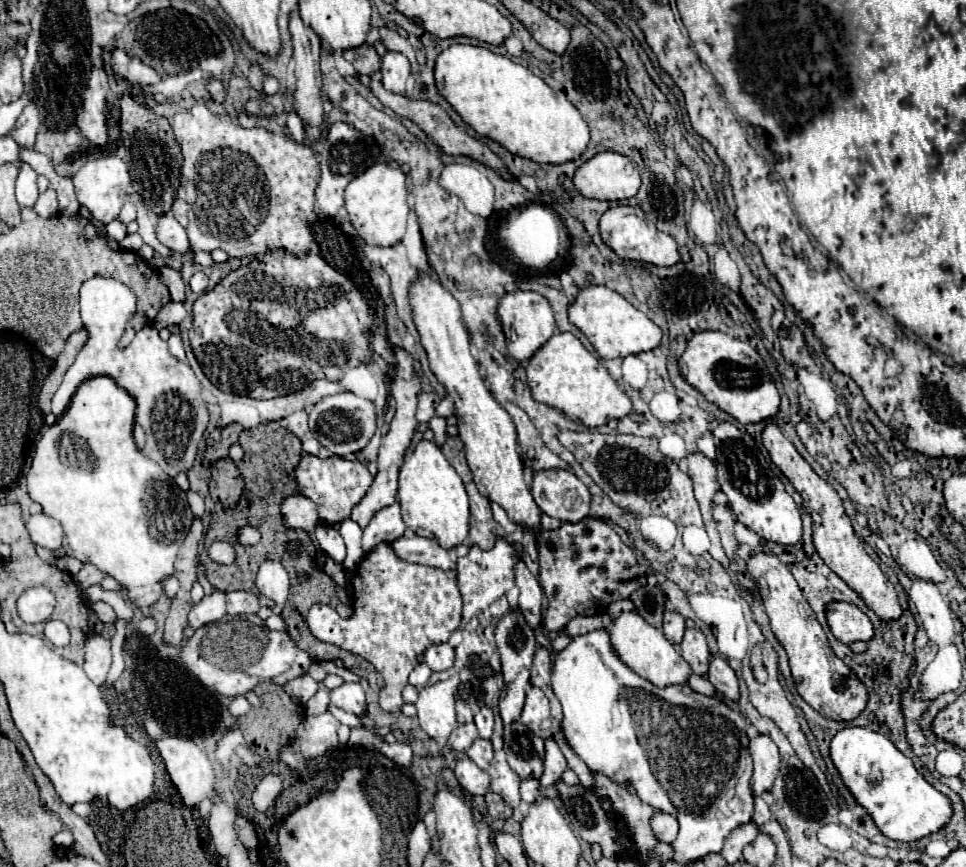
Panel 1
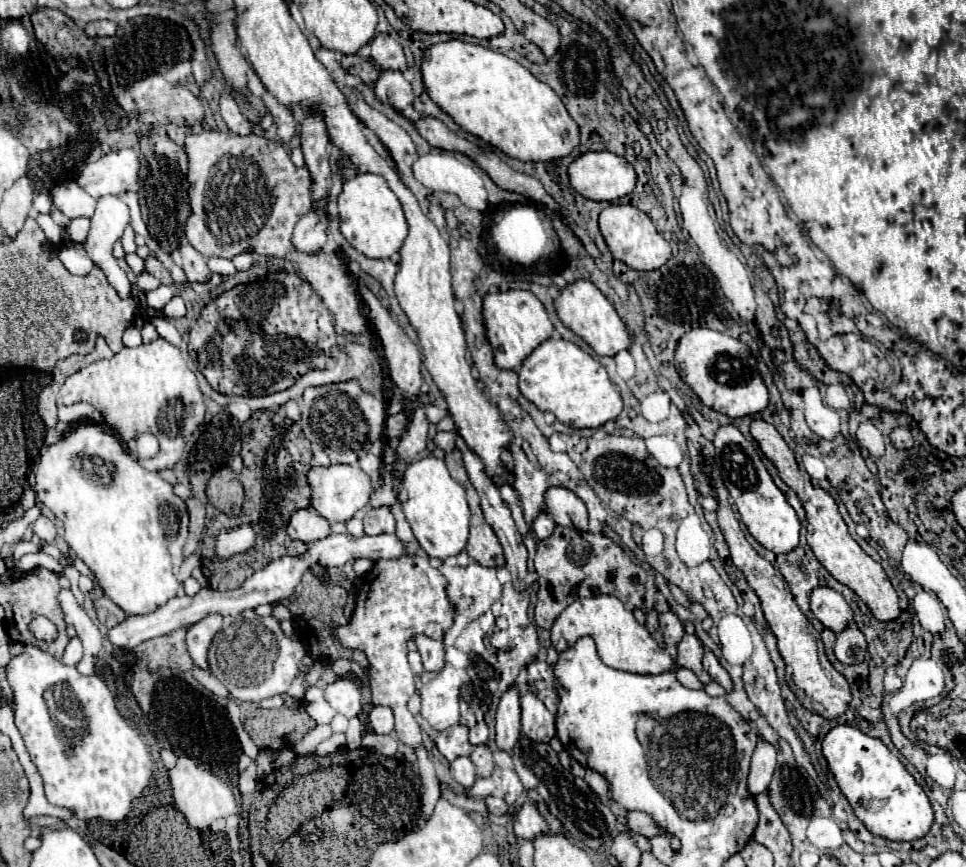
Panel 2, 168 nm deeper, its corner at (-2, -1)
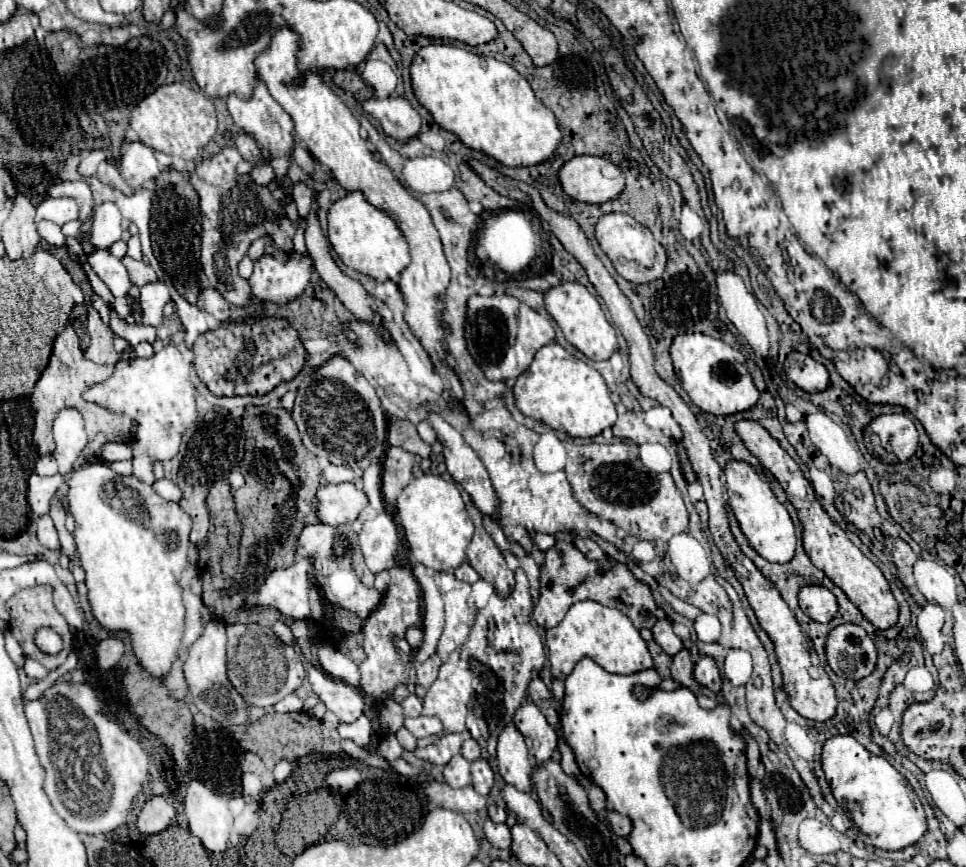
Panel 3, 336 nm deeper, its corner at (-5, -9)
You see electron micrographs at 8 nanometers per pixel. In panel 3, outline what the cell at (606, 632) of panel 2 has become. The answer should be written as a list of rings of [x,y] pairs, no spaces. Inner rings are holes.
[[[596,601],[574,603],[568,609],[566,617],[560,621],[560,625],[546,631],[546,647],[552,675],[558,679],[566,679],[572,673],[572,667],[584,657],[594,659],[608,673],[616,675],[632,675],[638,671],[654,669],[648,645],[642,639],[640,631],[632,625],[632,621],[622,611],[604,607]]]

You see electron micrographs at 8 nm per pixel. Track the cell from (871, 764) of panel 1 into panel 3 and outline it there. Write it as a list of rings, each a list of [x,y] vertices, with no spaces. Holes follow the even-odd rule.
[[[836,735],[824,743],[822,769],[838,805],[850,815],[858,837],[872,847],[898,851],[914,845],[926,833],[926,813],[910,783],[888,759],[872,755],[852,735]]]

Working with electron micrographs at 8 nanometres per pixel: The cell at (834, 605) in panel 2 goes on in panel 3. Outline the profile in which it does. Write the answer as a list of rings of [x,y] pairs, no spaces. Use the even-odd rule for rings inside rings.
[[[818,585],[800,589],[800,607],[810,619],[818,623],[830,623],[838,613],[838,603],[834,593]]]

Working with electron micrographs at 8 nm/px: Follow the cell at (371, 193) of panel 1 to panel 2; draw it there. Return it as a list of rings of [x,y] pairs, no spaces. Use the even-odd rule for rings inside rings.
[[[359,173],[343,183],[337,197],[339,209],[339,231],[343,237],[369,259],[391,259],[403,247],[407,239],[407,221],[395,193],[389,189],[381,175]]]

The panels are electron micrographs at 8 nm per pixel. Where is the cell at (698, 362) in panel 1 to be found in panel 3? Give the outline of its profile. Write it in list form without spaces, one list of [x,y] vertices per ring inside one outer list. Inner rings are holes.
[[[702,333],[678,335],[672,341],[670,355],[684,391],[702,411],[712,415],[736,415],[752,409],[758,403],[760,391],[752,383],[752,375],[746,367],[746,357],[724,341]]]

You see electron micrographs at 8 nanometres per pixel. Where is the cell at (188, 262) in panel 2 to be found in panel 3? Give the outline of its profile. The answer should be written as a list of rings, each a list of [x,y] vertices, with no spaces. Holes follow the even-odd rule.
[[[204,287],[204,289],[200,291],[200,301],[198,301],[198,305],[200,305],[204,311],[208,311],[210,315],[214,315],[220,323],[226,323],[226,321],[230,319],[230,307],[228,307],[226,299],[224,299],[216,289],[212,289],[212,287]]]

